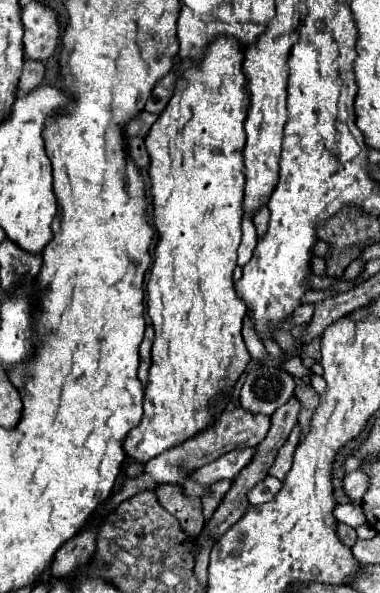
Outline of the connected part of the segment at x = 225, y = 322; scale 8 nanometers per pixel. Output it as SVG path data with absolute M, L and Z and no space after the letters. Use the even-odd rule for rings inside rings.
M218 38L210 48L208 48L208 54L204 56L204 62L200 66L192 66L190 62L180 62L180 74L182 74L182 80L176 82L176 90L174 90L174 96L170 98L166 110L158 116L158 120L152 124L148 136L144 138L146 140L146 150L148 150L148 156L150 156L150 168L148 168L148 174L150 174L150 180L152 180L152 222L154 222L154 228L158 232L158 242L156 242L156 248L154 248L154 264L152 264L152 270L150 270L150 280L146 284L146 292L148 292L148 316L152 318L152 324L154 324L154 332L156 332L156 338L154 338L154 346L152 346L152 366L150 366L150 386L146 390L146 396L144 396L144 416L142 416L142 422L136 426L136 430L128 432L126 440L124 440L124 450L126 454L136 460L136 462L148 462L150 458L162 454L164 450L184 442L186 438L192 438L194 434L198 434L200 430L204 430L212 420L214 416L210 414L208 410L208 402L214 400L214 398L222 398L234 384L236 380L240 378L250 361L250 353L246 348L244 340L242 340L242 318L246 316L246 306L244 302L236 296L234 292L234 278L232 278L232 272L236 268L236 250L242 242L242 200L244 200L244 186L246 186L246 180L244 180L244 158L242 158L242 148L244 148L244 142L246 142L246 134L244 134L244 120L246 120L246 114L248 114L248 98L246 98L246 92L244 92L244 84L246 84L246 76L244 76L244 70L242 70L242 58L244 58L244 52L240 48L240 42L234 40L234 38Z

